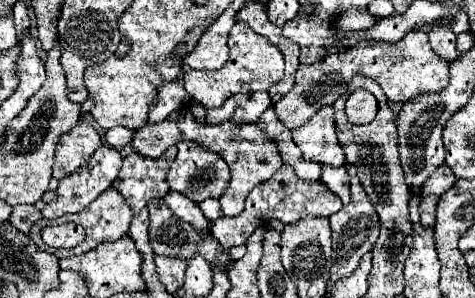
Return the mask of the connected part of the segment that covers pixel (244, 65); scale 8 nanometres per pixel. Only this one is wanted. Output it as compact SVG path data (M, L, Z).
M236 22L230 30L227 40L229 46L228 62L224 68L214 72L200 72L200 70L188 70L184 74L184 88L192 94L192 98L204 106L216 108L226 98L238 92L258 92L268 90L274 82L278 82L284 76L284 56L276 46L268 42L268 38L258 36L248 24Z

